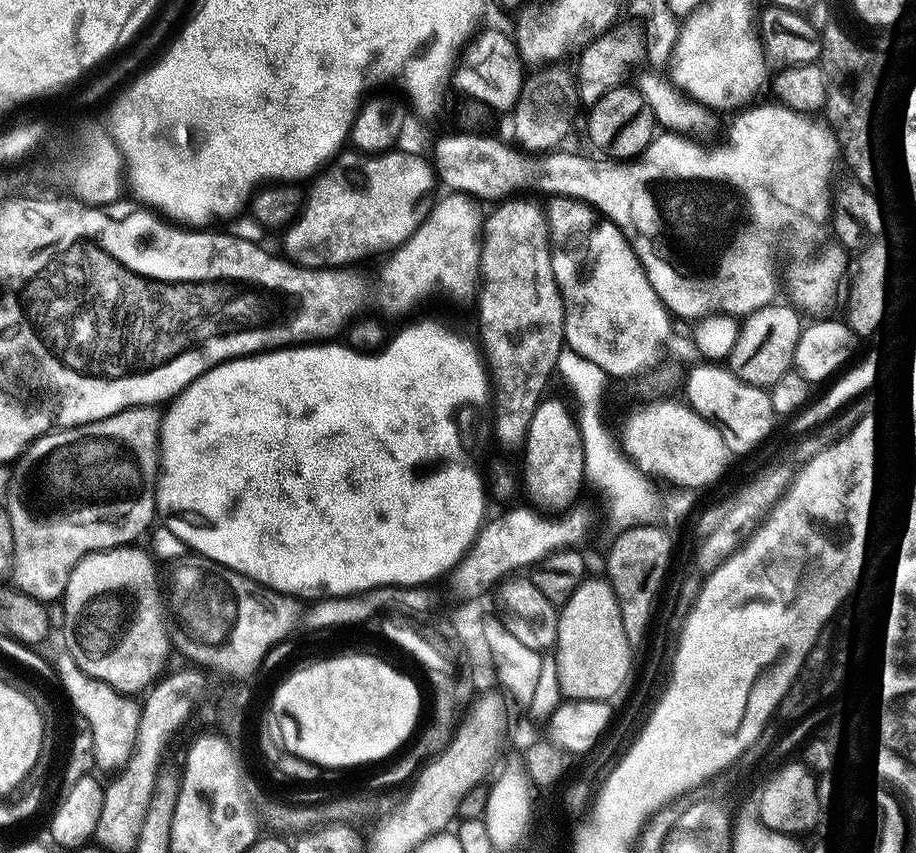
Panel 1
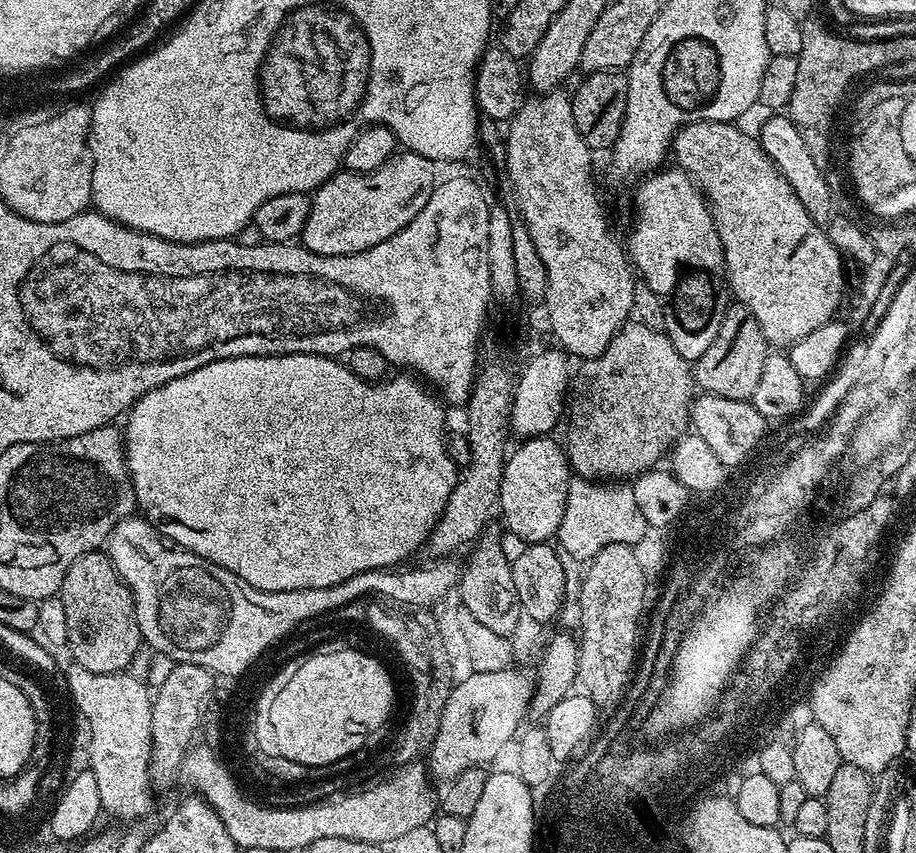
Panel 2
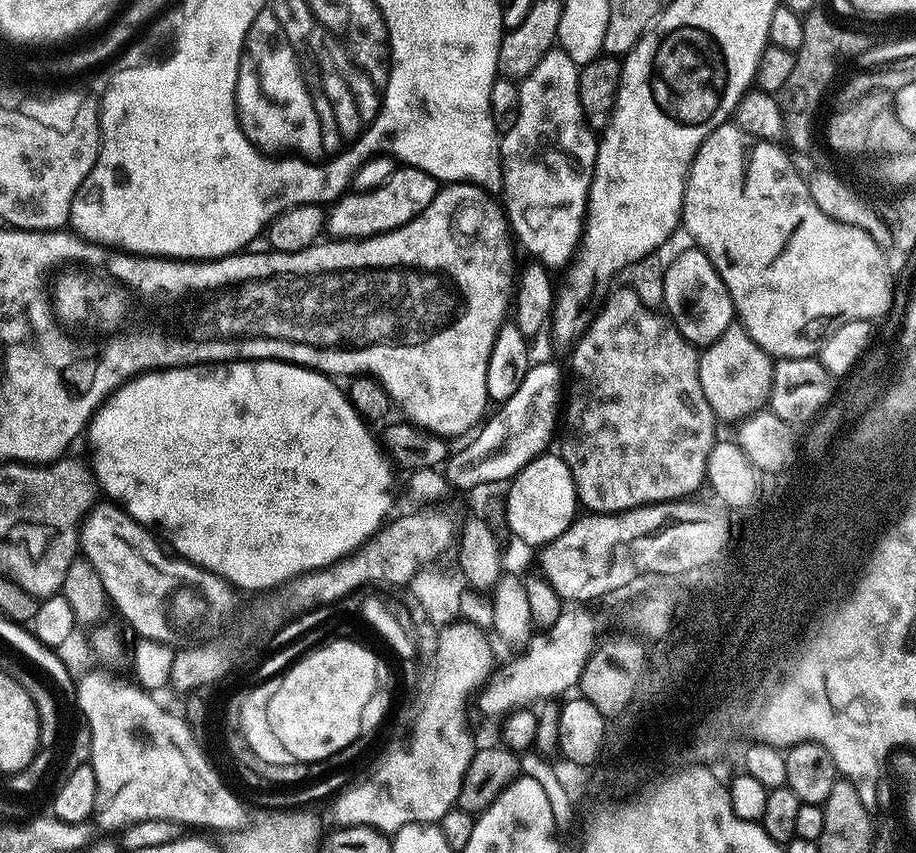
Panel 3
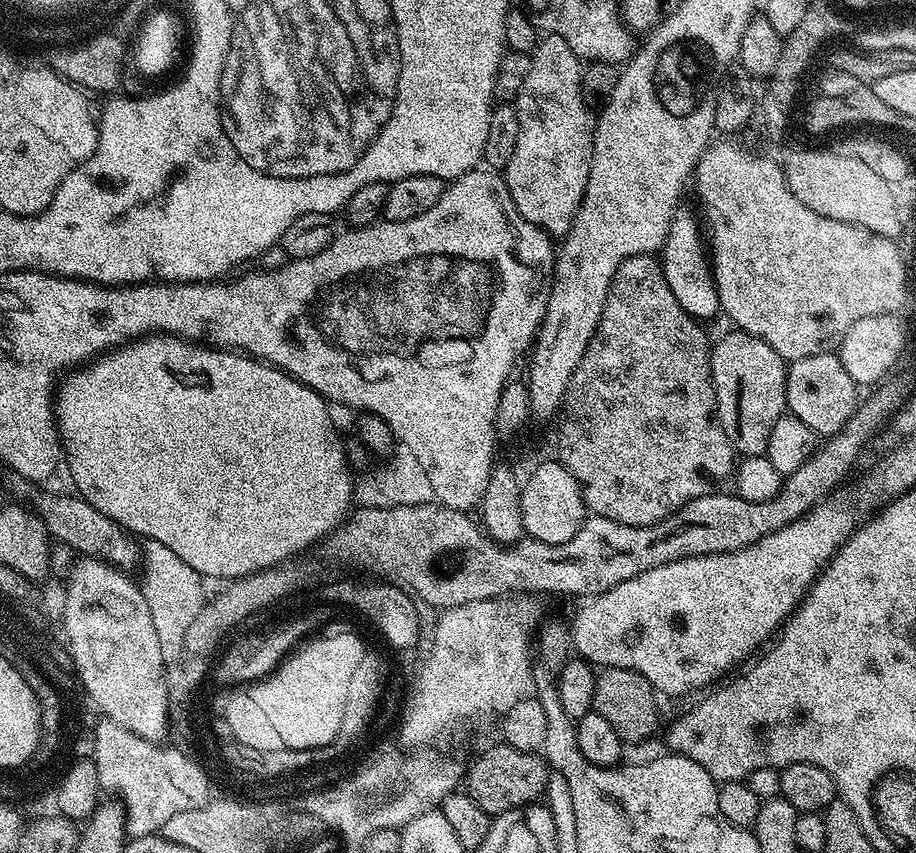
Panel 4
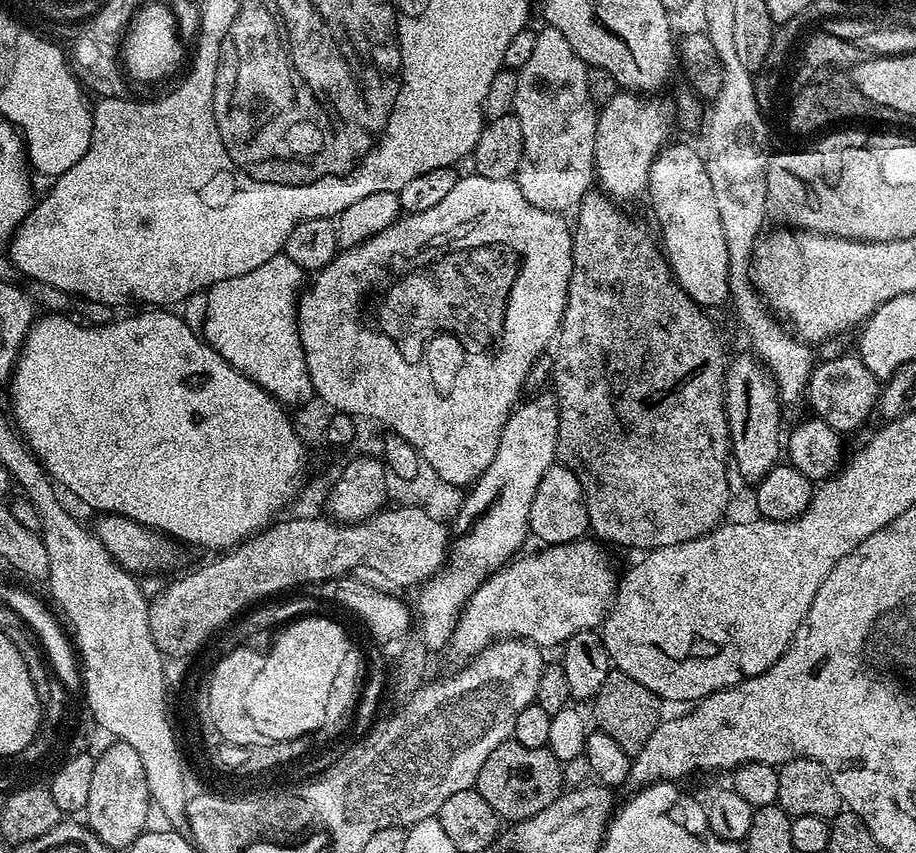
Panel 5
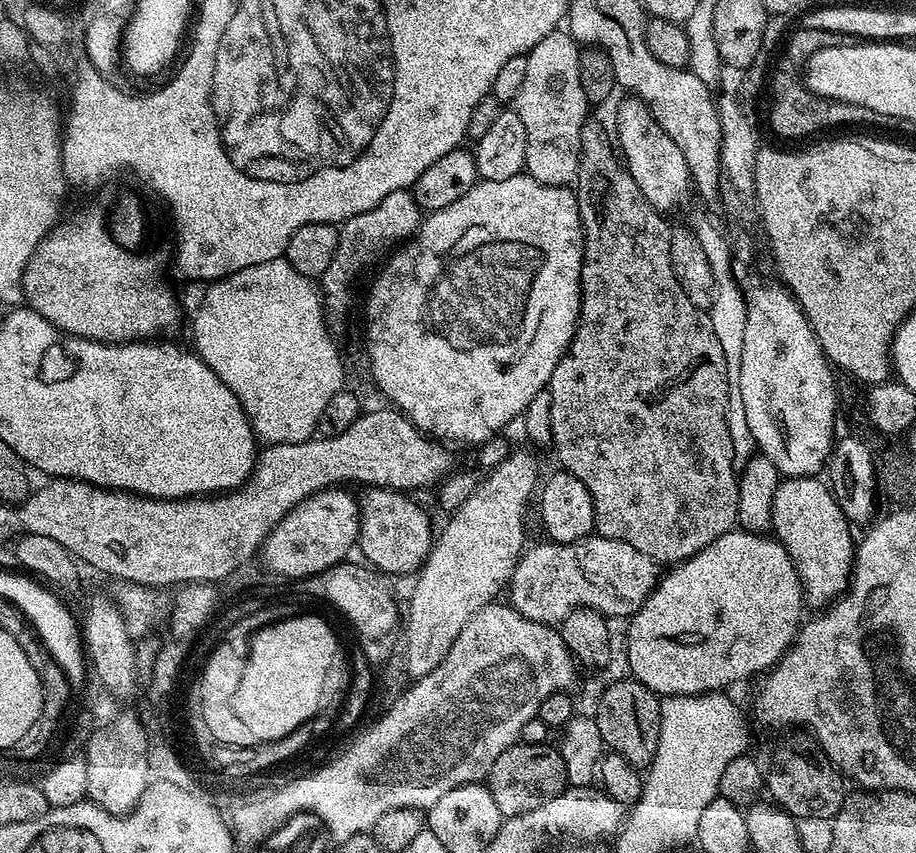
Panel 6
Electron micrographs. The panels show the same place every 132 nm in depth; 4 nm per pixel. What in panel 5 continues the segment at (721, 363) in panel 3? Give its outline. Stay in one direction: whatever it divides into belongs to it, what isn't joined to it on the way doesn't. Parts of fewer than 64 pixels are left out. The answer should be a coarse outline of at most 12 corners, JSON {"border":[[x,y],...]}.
{"border":[[755,355],[727,361],[730,460],[756,486],[782,460],[780,391]]}

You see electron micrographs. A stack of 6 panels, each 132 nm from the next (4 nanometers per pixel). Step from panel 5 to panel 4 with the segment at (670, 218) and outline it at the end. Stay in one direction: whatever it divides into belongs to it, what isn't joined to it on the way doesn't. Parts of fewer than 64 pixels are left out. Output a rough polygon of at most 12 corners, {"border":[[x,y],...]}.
{"border":[[677,211],[662,249],[670,294],[687,316],[720,312],[702,224]]}

